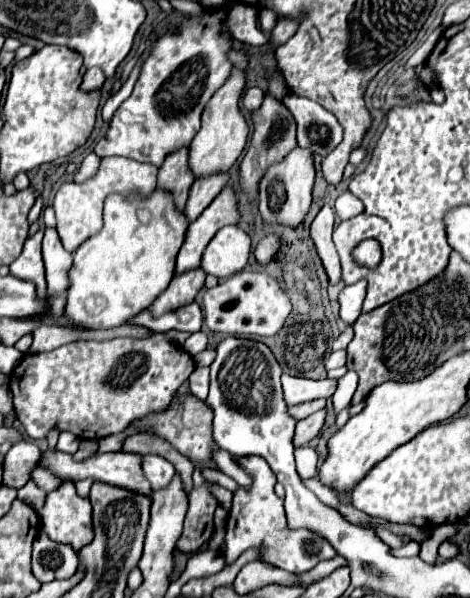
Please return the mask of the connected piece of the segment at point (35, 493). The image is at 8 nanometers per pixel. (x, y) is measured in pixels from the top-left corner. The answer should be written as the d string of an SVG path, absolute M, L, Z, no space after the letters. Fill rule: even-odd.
M32 480L18 490L17 498L26 502L34 510L38 511L44 504L46 492L39 488Z

